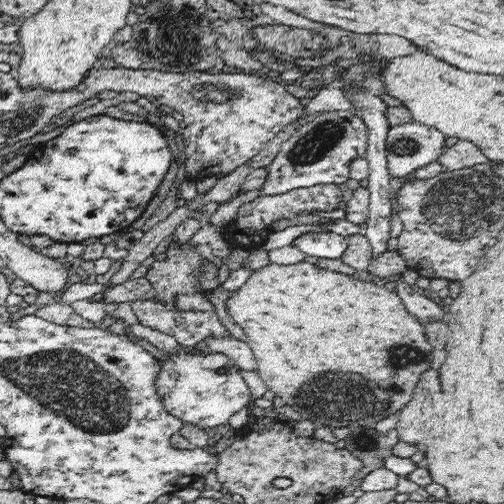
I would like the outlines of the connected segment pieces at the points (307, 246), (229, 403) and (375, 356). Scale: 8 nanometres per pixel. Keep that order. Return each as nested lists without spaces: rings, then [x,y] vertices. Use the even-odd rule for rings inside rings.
[[[330,231],[308,232],[293,241],[305,256],[316,258],[341,258],[348,245],[347,237]]]
[[[180,349],[167,361],[159,361],[160,372],[154,380],[157,394],[162,398],[166,411],[183,424],[192,424],[202,429],[224,425],[230,416],[253,404],[251,391],[231,358],[222,353],[191,353]]]
[[[306,261],[298,262],[296,264],[272,264],[252,271],[250,278],[234,291],[226,303],[227,312],[232,316],[232,320],[238,324],[248,336],[246,336],[246,342],[250,344],[250,348],[254,350],[254,358],[256,358],[257,367],[256,371],[262,377],[262,380],[268,385],[268,389],[278,397],[284,400],[286,405],[292,406],[300,418],[303,420],[309,420],[314,425],[319,427],[332,427],[341,428],[347,427],[350,429],[350,435],[344,439],[345,450],[348,450],[354,457],[362,461],[363,468],[358,471],[354,476],[354,490],[360,489],[360,484],[364,476],[370,475],[374,470],[383,468],[386,459],[392,456],[392,447],[399,441],[398,431],[396,428],[390,430],[386,435],[378,435],[376,431],[376,424],[399,412],[402,408],[405,408],[408,403],[411,402],[413,391],[417,388],[416,382],[420,378],[422,372],[426,372],[430,366],[432,366],[432,346],[426,342],[426,336],[424,336],[424,326],[418,322],[417,318],[414,318],[406,308],[404,303],[398,295],[390,290],[387,290],[383,286],[376,285],[376,283],[358,280],[358,278],[352,277],[352,275],[344,275],[335,271],[320,268],[315,264],[308,263]],[[414,352],[414,360],[408,360],[406,356],[410,356]]]

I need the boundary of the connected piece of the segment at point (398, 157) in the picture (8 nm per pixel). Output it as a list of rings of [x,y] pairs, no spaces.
[[[412,121],[388,129],[387,167],[392,177],[406,177],[432,162],[445,151],[445,134],[433,126]]]

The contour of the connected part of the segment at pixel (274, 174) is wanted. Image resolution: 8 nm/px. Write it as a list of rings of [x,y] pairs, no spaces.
[[[335,110],[315,114],[303,121],[294,134],[281,145],[281,151],[267,166],[261,196],[277,196],[294,188],[316,184],[345,184],[351,178],[350,164],[356,158],[366,158],[367,126],[353,111]]]

